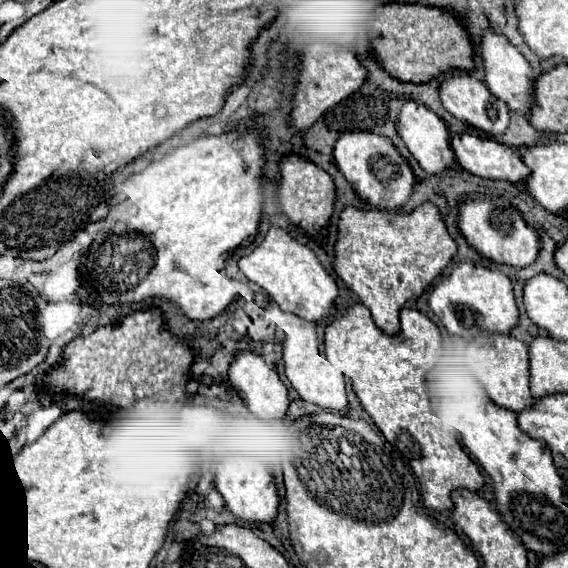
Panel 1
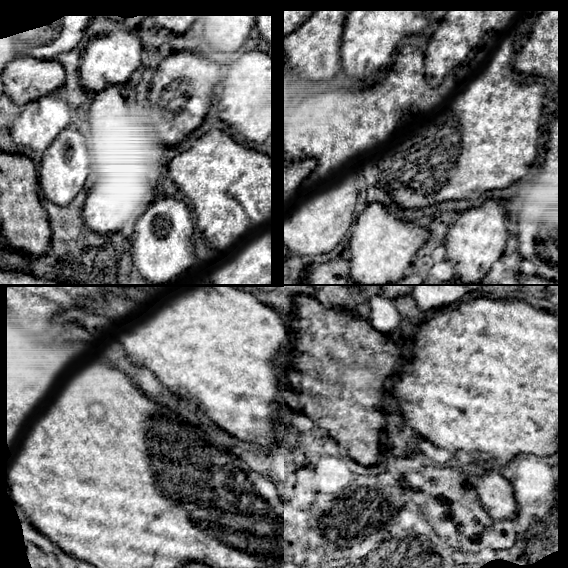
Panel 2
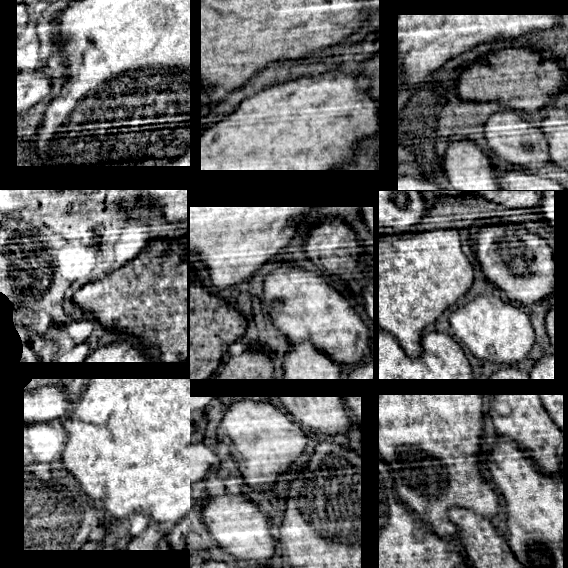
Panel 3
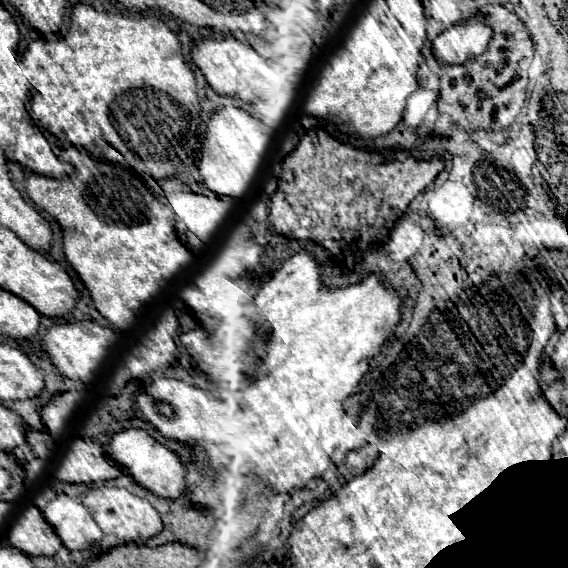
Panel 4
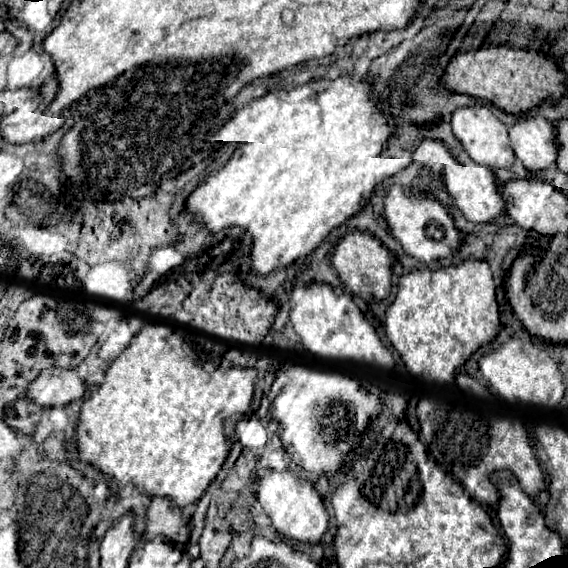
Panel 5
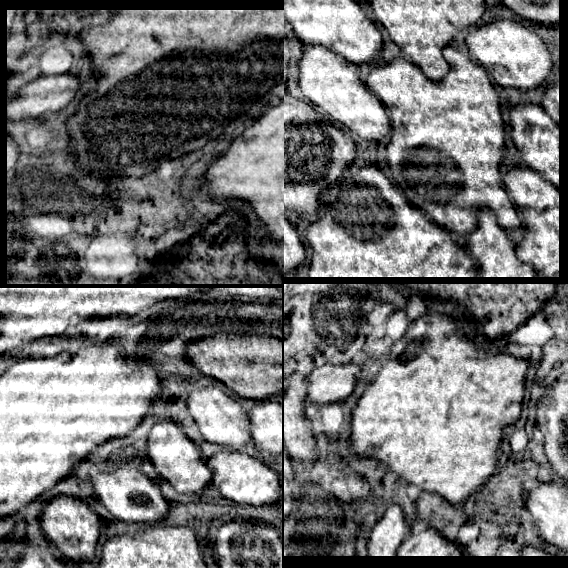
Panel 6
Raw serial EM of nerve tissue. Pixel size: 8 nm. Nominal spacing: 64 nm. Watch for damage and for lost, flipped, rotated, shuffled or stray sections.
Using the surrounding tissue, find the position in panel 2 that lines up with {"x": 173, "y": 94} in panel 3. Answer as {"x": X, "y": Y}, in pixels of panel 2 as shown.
{"x": 158, "y": 443}

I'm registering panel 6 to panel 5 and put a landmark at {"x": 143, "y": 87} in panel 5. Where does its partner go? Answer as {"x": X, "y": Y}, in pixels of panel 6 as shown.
{"x": 169, "y": 86}

